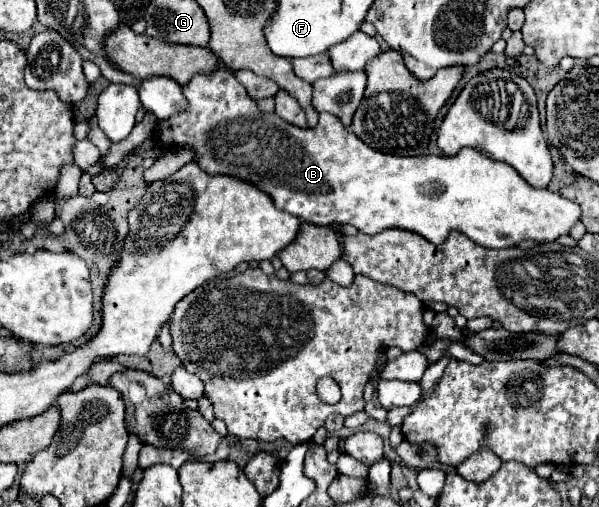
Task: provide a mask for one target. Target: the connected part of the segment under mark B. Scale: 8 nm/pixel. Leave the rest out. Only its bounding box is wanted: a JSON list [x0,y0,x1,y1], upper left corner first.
[156,70,580,248]

